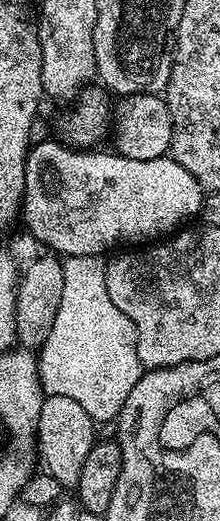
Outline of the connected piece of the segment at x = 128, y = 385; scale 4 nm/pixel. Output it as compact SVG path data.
M105 271L89 275L85 283L77 283L77 279L65 279L65 289L69 295L63 295L61 298L61 308L55 317L55 325L45 338L45 344L39 348L41 388L44 389L46 396L65 394L72 400L79 401L83 409L93 418L94 423L102 425L108 419L109 422L116 420L121 414L127 397L131 397L131 389L135 389L143 374L137 352L137 330L122 311L113 307L105 284Z

